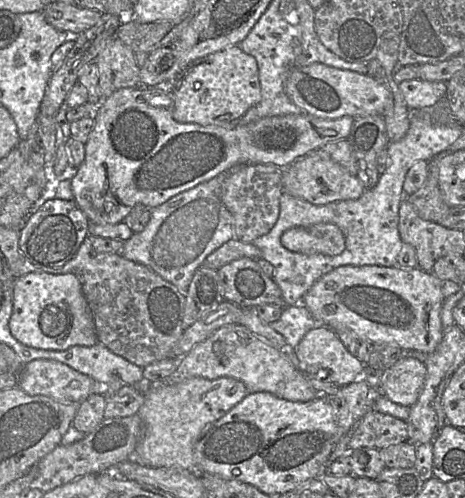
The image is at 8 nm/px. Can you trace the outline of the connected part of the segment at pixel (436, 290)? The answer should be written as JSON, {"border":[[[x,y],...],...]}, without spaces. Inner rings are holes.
{"border":[[[341,266],[317,280],[300,303],[322,325],[332,329],[347,328],[359,340],[389,343],[402,350],[412,349],[429,354],[435,351],[444,334],[441,310],[445,297],[441,291],[441,283],[431,272],[425,272],[419,267],[403,269],[398,266]]]}

